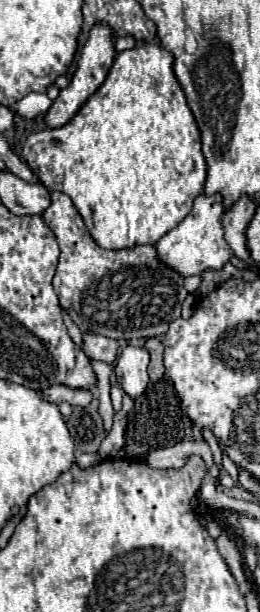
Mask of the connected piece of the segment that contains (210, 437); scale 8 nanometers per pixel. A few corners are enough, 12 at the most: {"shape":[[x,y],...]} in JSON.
{"shape":[[202,430],[202,438],[210,444],[216,464],[222,468],[222,450],[210,430]]}

